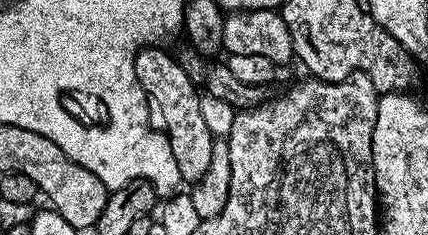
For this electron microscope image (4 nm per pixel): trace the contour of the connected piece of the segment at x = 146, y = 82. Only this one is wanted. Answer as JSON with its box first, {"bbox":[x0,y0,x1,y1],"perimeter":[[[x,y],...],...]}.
{"bbox":[135,47,216,183],"perimeter":[[[163,47],[139,50],[135,57],[137,79],[139,86],[147,93],[148,102],[157,110],[158,124],[169,139],[169,147],[173,147],[177,171],[181,171],[184,182],[198,183],[209,171],[209,163],[213,163],[216,138],[212,137],[201,116],[200,90],[191,82],[189,75],[185,75],[178,60],[174,56],[170,57],[165,50]]]}

